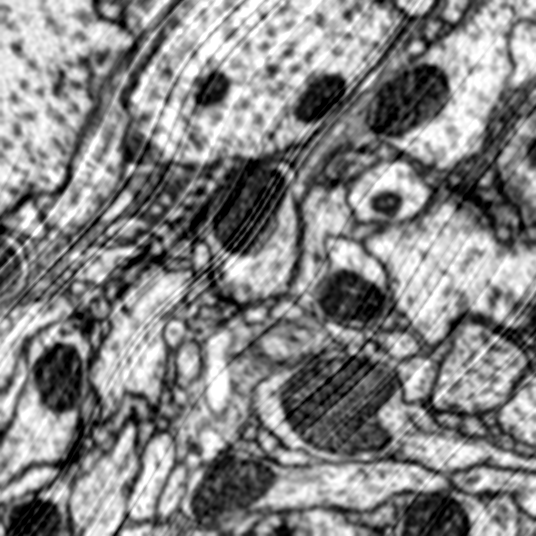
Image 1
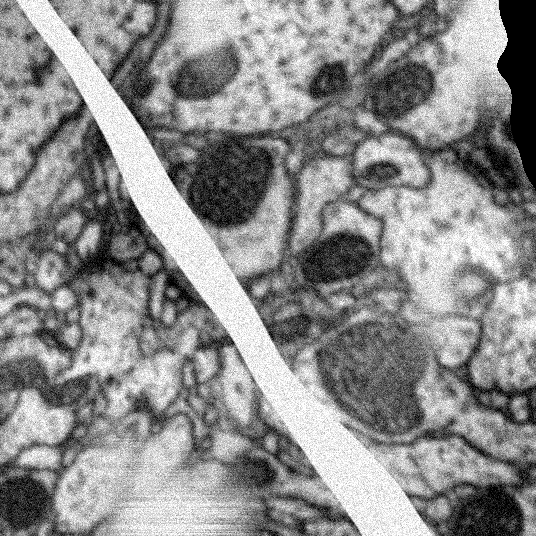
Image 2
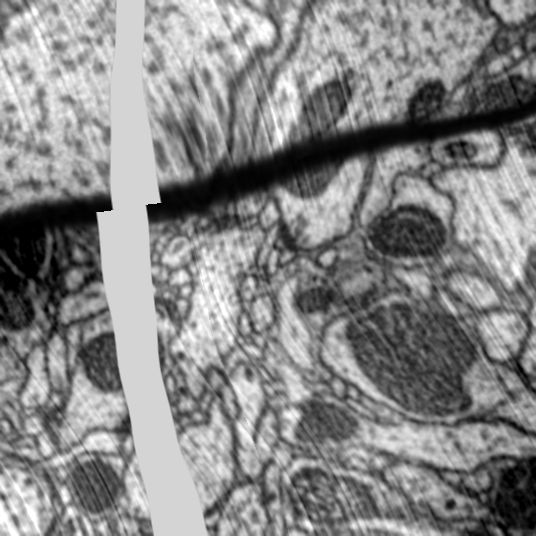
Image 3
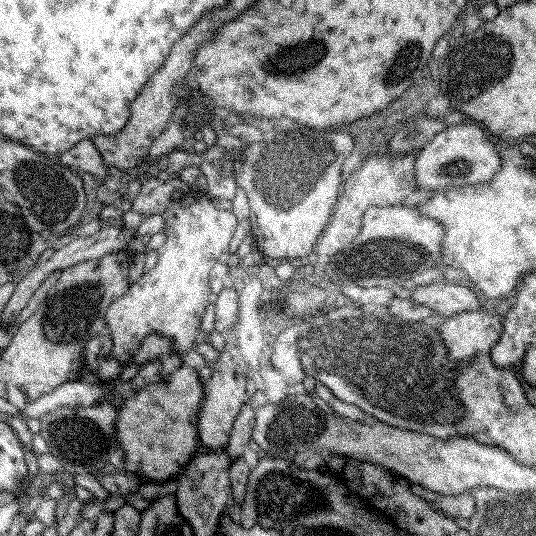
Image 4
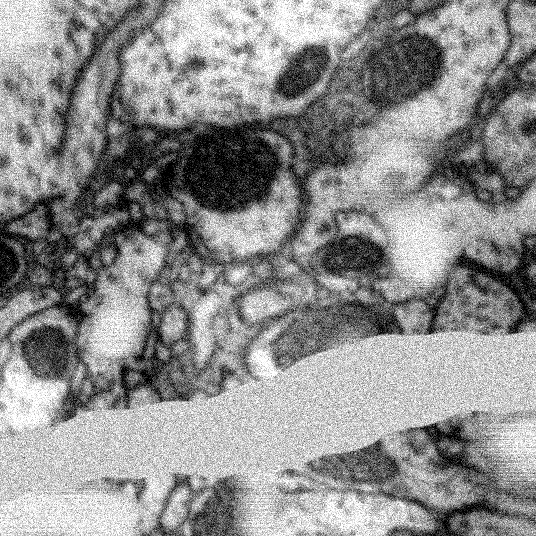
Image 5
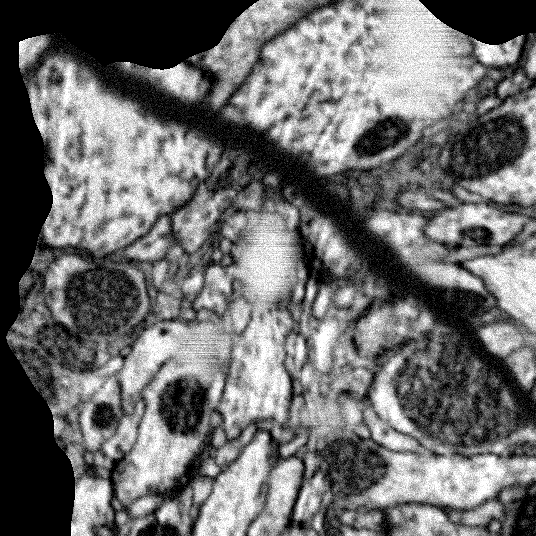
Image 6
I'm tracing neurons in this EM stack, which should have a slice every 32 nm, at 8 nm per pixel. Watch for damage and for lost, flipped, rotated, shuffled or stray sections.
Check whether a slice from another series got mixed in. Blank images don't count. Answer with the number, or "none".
none

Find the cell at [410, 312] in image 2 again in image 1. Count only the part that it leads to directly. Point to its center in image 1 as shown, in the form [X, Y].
[374, 353]

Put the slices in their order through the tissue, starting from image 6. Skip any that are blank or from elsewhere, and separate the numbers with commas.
6, 5, 1, 4, 3, 2

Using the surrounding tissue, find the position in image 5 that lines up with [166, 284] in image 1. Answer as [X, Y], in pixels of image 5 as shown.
[148, 249]

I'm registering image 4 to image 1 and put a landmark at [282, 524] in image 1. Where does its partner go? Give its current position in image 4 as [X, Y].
[337, 468]

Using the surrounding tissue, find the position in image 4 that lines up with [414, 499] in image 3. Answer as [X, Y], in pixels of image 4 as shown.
[377, 504]

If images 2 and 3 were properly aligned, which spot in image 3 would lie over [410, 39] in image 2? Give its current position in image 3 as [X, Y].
[516, 52]

